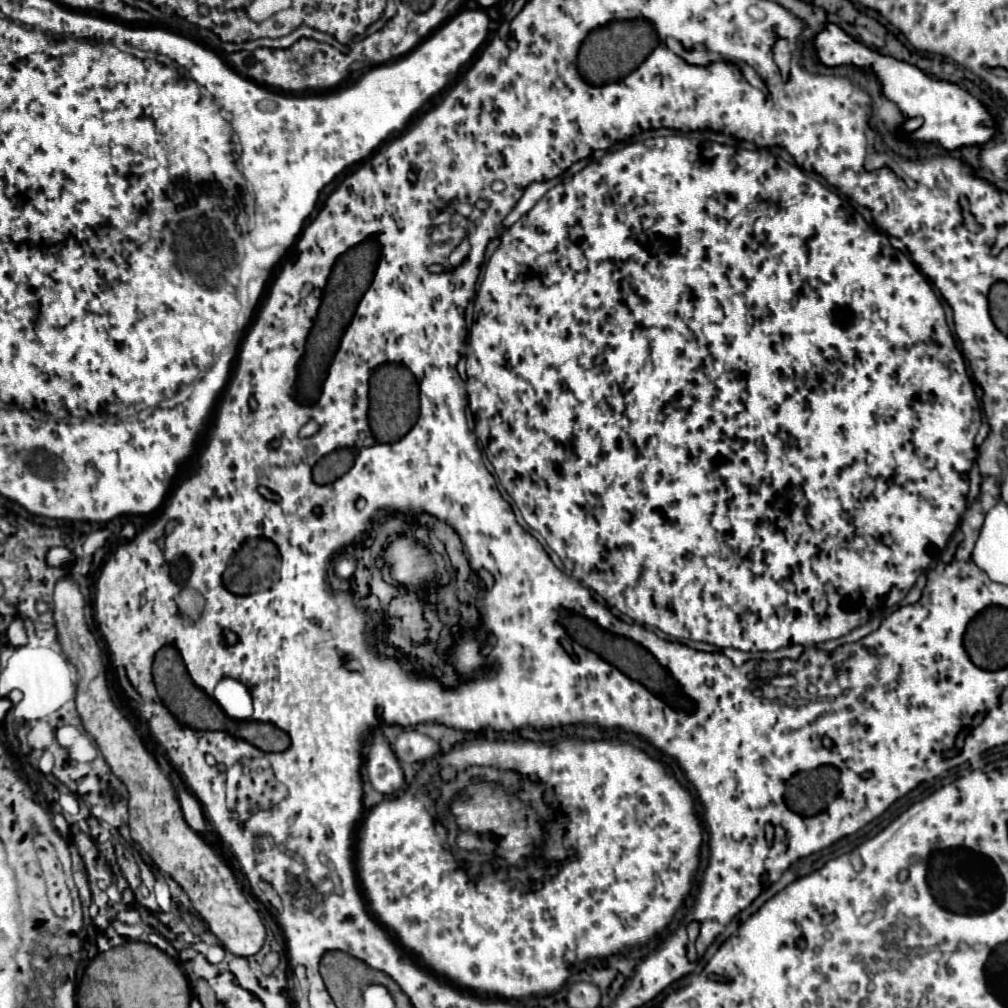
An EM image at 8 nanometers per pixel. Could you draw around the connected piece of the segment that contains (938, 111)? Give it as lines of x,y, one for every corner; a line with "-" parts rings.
826,24
816,34
814,50
816,50
818,60
828,68
850,64
850,66
860,68
866,74
874,74
878,78
878,82
882,82
882,94
897,104
905,117
920,116
924,118
922,128
918,128
916,132
910,134
910,138
914,142
936,142
944,150
956,150
956,148
972,146
972,144
986,144
996,134
994,118
988,114
988,110
982,106
982,102
976,100
970,92
966,92
964,88
960,88
956,84
928,78
922,70
918,70
916,66
912,66
908,62
900,62
892,56
878,54
876,50
864,46
862,42
858,44
836,24

